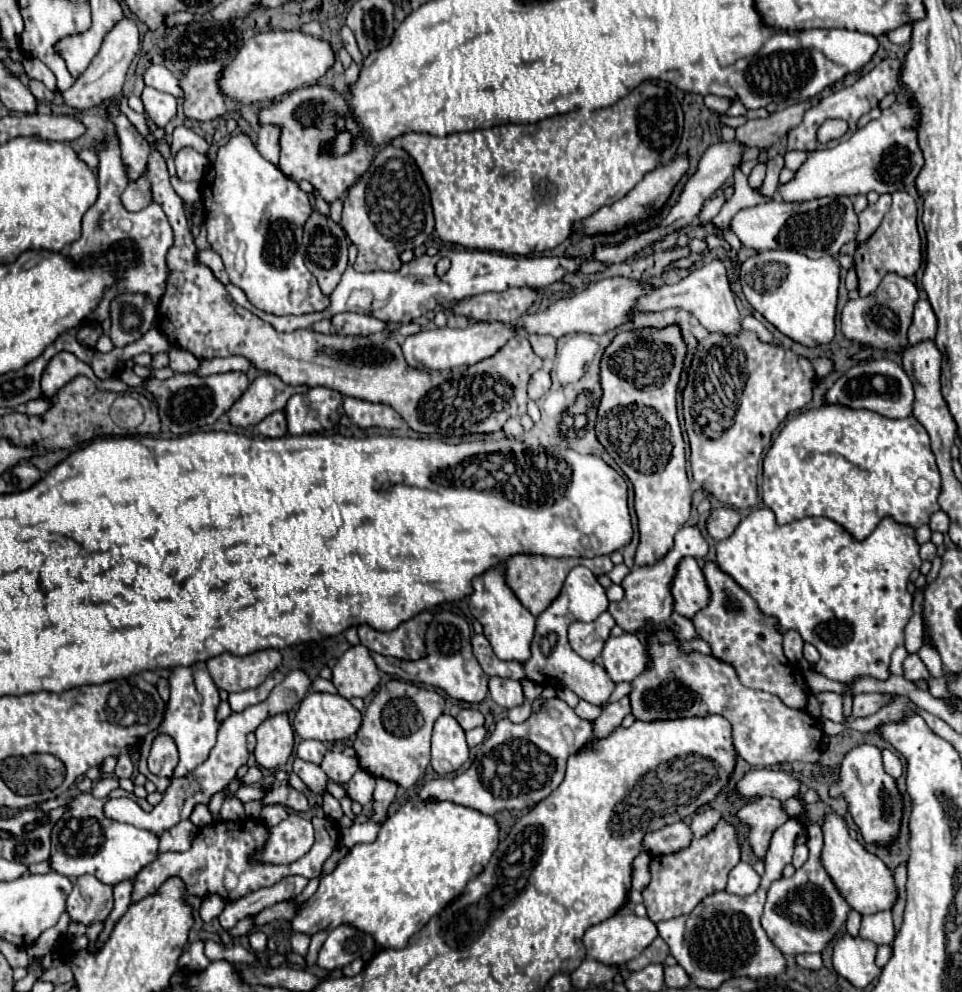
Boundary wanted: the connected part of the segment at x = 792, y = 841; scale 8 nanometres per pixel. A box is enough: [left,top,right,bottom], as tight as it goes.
[761,818,807,880]

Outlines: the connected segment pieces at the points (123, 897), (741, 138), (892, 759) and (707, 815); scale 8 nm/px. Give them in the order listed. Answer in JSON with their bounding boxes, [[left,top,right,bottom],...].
[[97,880,131,950],[735,102,811,150],[883,750,905,779],[691,808,721,838]]

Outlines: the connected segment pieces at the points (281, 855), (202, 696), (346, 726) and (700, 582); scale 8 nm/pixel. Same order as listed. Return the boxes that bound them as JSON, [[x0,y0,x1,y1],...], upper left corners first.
[[259,814,315,864],[157,662,219,778],[293,692,363,742],[671,558,711,620]]

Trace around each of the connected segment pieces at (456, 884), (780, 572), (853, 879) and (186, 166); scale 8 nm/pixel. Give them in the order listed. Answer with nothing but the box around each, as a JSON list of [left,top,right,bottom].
[[291,802,499,948],[717,508,921,684],[821,812,897,914],[175,148,209,180]]

